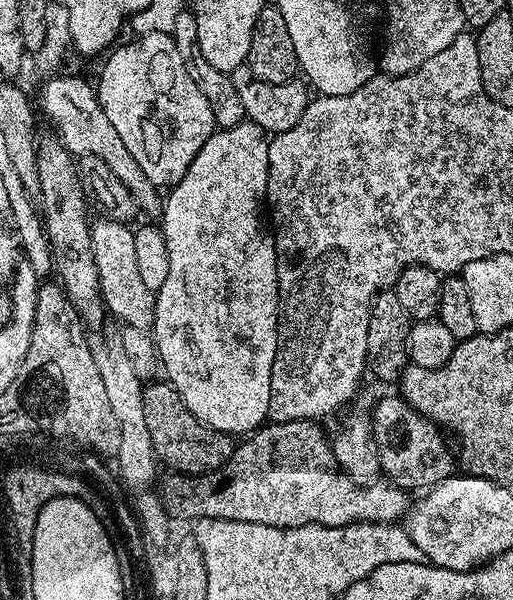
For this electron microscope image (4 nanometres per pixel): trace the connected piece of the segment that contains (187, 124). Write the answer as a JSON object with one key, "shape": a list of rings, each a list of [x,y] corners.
{"shape":[[[147,33],[133,40],[137,41],[130,45],[118,44],[104,58],[106,61],[101,69],[101,78],[95,81],[97,98],[107,119],[111,119],[111,127],[115,127],[119,139],[123,139],[127,151],[131,151],[131,155],[135,155],[135,163],[143,167],[143,175],[147,175],[155,186],[172,187],[181,182],[183,175],[187,175],[187,167],[191,167],[203,143],[207,143],[209,136],[215,132],[211,103],[207,103],[203,91],[195,87],[195,79],[191,79],[183,55],[179,55],[179,47],[175,47],[170,34]]]}

